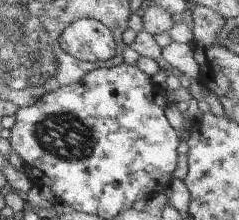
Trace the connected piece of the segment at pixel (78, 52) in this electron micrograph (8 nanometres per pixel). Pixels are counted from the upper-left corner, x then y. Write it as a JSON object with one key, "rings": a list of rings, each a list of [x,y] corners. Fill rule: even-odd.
{"rings":[[[82,18],[67,25],[56,39],[64,53],[80,62],[105,62],[114,57],[116,44],[112,32],[99,21]]]}

